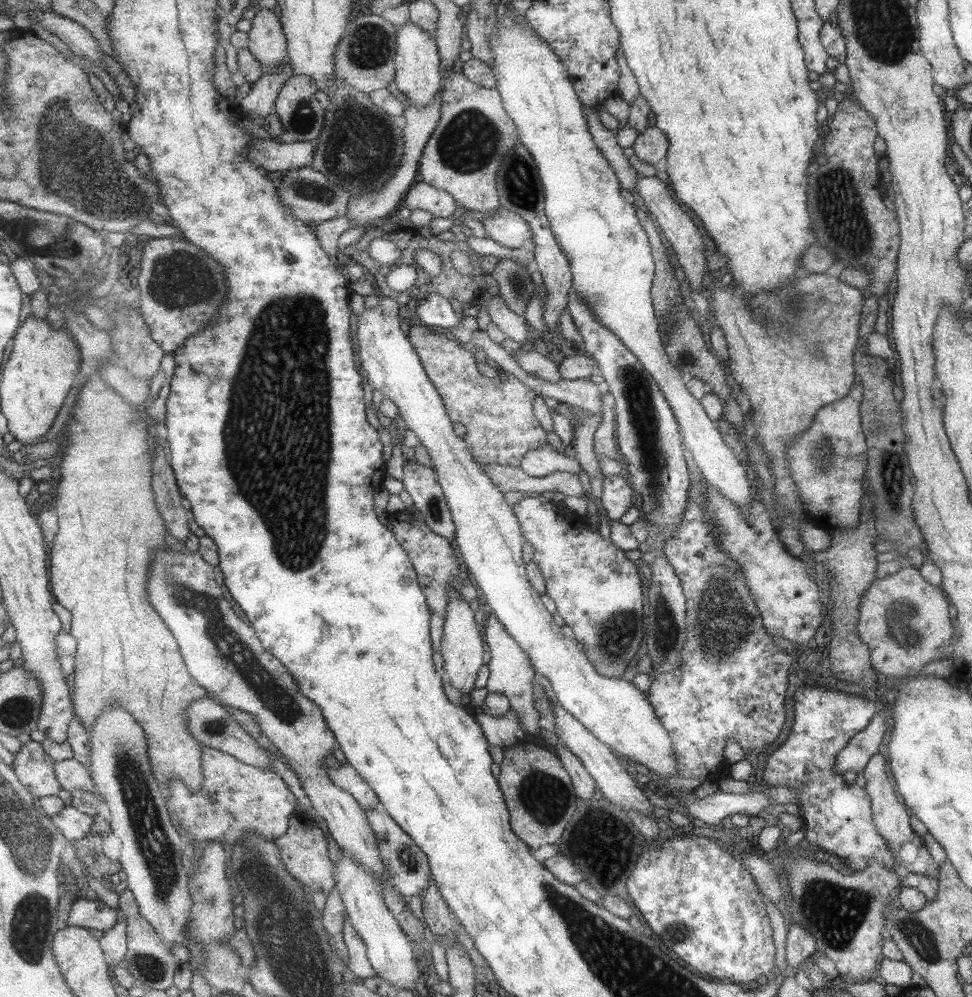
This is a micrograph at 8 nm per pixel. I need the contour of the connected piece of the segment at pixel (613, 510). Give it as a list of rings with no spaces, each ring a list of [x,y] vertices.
[[[619,475],[604,476],[602,487],[600,506],[605,510],[606,516],[618,521],[625,514],[629,502],[631,502],[632,488],[629,488],[627,482],[623,478],[619,478]]]

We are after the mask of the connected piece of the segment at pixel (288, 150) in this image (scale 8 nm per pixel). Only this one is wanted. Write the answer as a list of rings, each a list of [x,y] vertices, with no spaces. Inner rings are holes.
[[[259,139],[249,148],[249,161],[266,168],[270,174],[309,166],[315,152],[314,141],[292,144],[277,143],[275,139]]]

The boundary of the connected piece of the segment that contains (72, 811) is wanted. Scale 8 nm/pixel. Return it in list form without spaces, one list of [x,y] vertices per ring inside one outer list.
[[[72,805],[65,807],[59,814],[52,817],[52,821],[72,844],[87,837],[95,826],[95,817],[77,810]]]

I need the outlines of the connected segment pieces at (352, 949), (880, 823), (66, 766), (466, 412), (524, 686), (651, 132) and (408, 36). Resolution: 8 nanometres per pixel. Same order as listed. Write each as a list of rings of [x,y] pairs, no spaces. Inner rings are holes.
[[[347,919],[342,924],[341,936],[346,946],[347,970],[353,972],[355,980],[360,981],[375,976],[375,969],[372,968],[367,957],[366,945]]]
[[[875,751],[869,757],[867,764],[862,768],[862,773],[866,780],[864,789],[872,800],[872,819],[875,821],[877,832],[884,837],[885,844],[888,845],[889,852],[896,860],[896,864],[903,866],[911,874],[928,876],[938,882],[939,865],[929,856],[928,850],[924,846],[924,839],[911,830],[907,807],[904,805],[902,798],[895,794],[893,786],[889,784],[889,776],[885,772],[885,758],[879,751]]]
[[[75,757],[56,761],[54,769],[62,788],[71,794],[75,790],[97,790],[89,767],[81,764]]]
[[[420,323],[409,327],[408,331],[412,347],[428,379],[443,398],[448,416],[465,427],[462,439],[477,462],[517,467],[527,452],[547,443],[546,433],[531,411],[537,395],[533,389],[528,389],[511,373],[501,371],[491,379],[479,374],[473,356],[443,338],[443,332]]]
[[[489,612],[484,618],[483,627],[485,628],[485,645],[489,649],[490,659],[487,664],[489,675],[486,681],[485,690],[489,692],[500,692],[509,700],[509,709],[516,714],[520,728],[525,734],[538,734],[540,731],[537,720],[540,715],[537,713],[536,706],[533,704],[535,691],[532,689],[533,675],[536,669],[533,668],[527,653],[511,636],[504,630],[497,617]]]
[[[647,127],[636,136],[632,146],[634,155],[642,162],[660,167],[666,157],[668,140],[656,127]]]
[[[405,22],[396,26],[396,51],[394,56],[394,86],[401,95],[405,95],[407,103],[410,105],[419,105],[425,107],[429,101],[436,99],[437,94],[441,92],[439,80],[442,74],[439,74],[439,57],[437,56],[435,44],[423,34],[423,29],[419,25]]]

